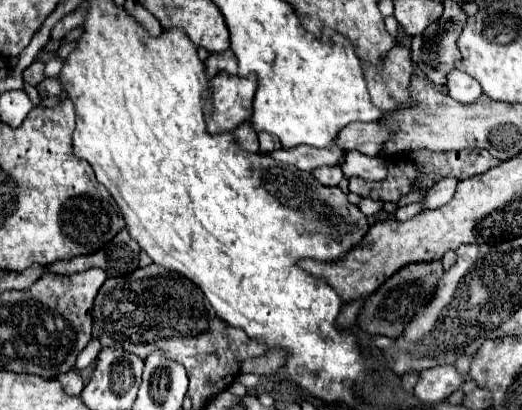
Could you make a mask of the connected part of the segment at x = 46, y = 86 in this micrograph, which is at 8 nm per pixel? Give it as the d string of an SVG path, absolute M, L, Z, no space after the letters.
M45 78L38 88L41 98L59 96L62 93L62 87L57 78Z

